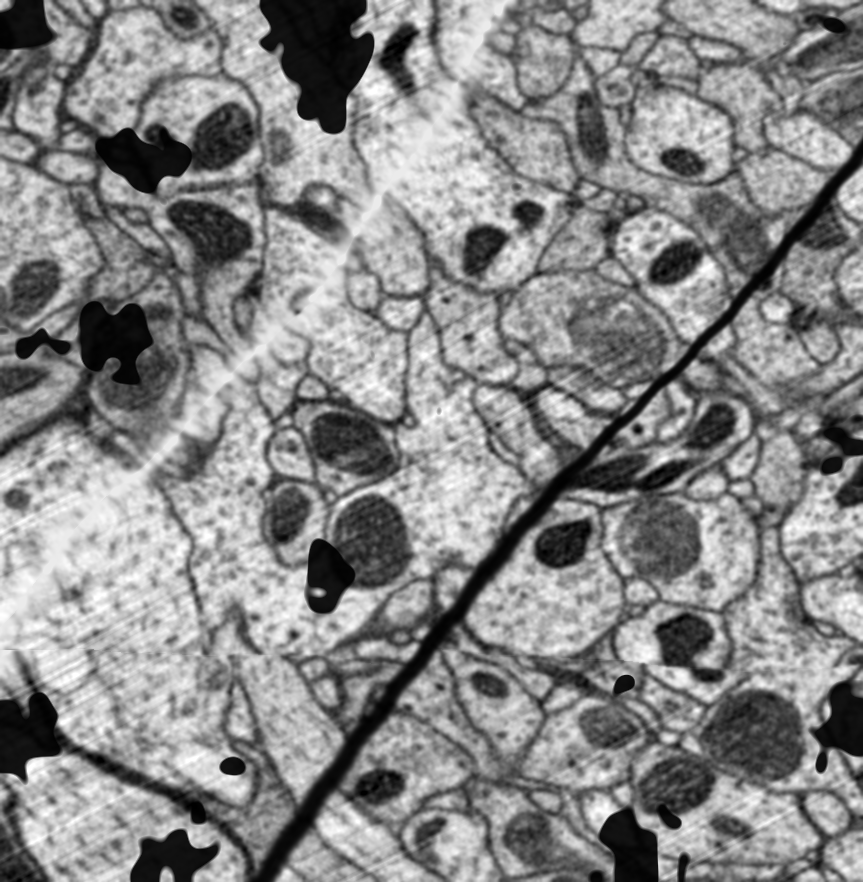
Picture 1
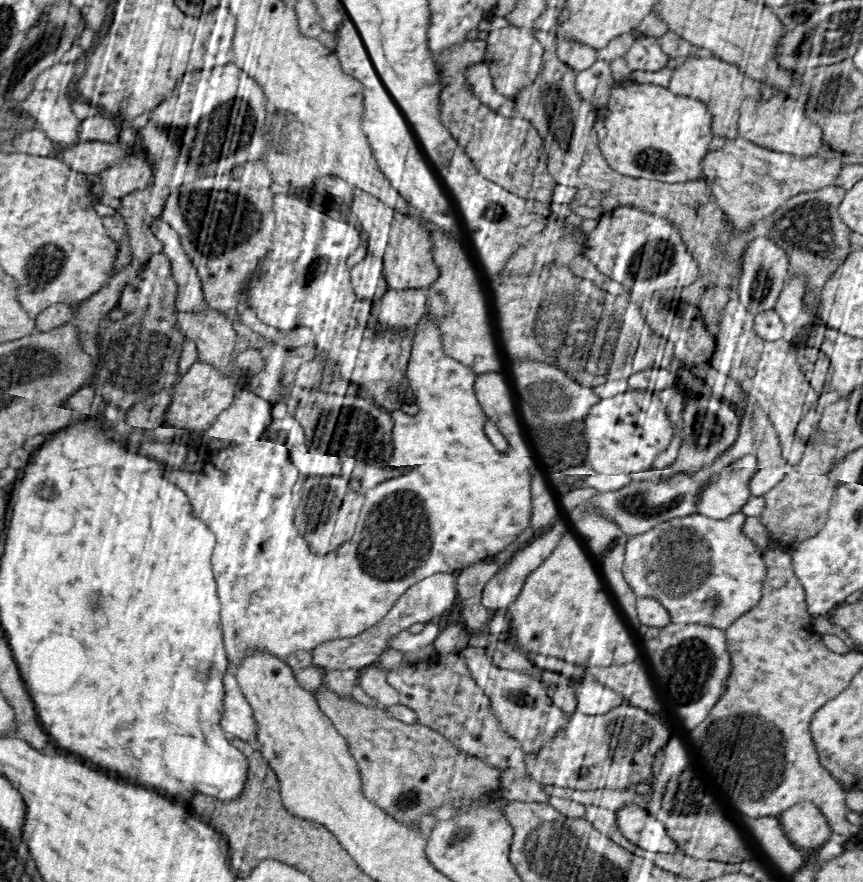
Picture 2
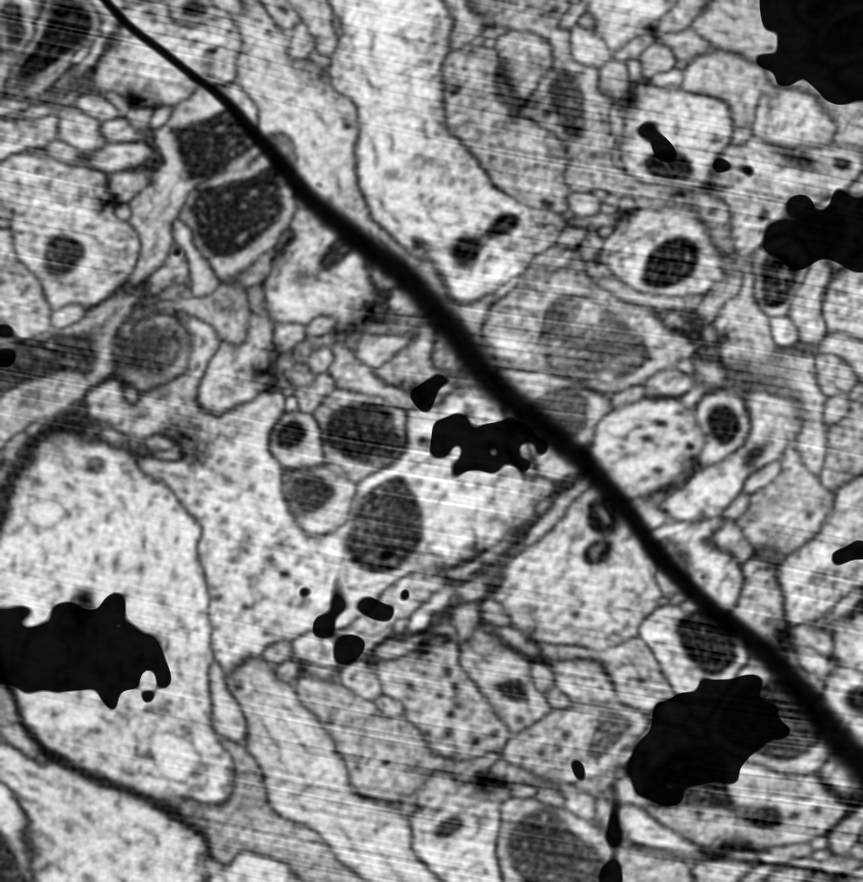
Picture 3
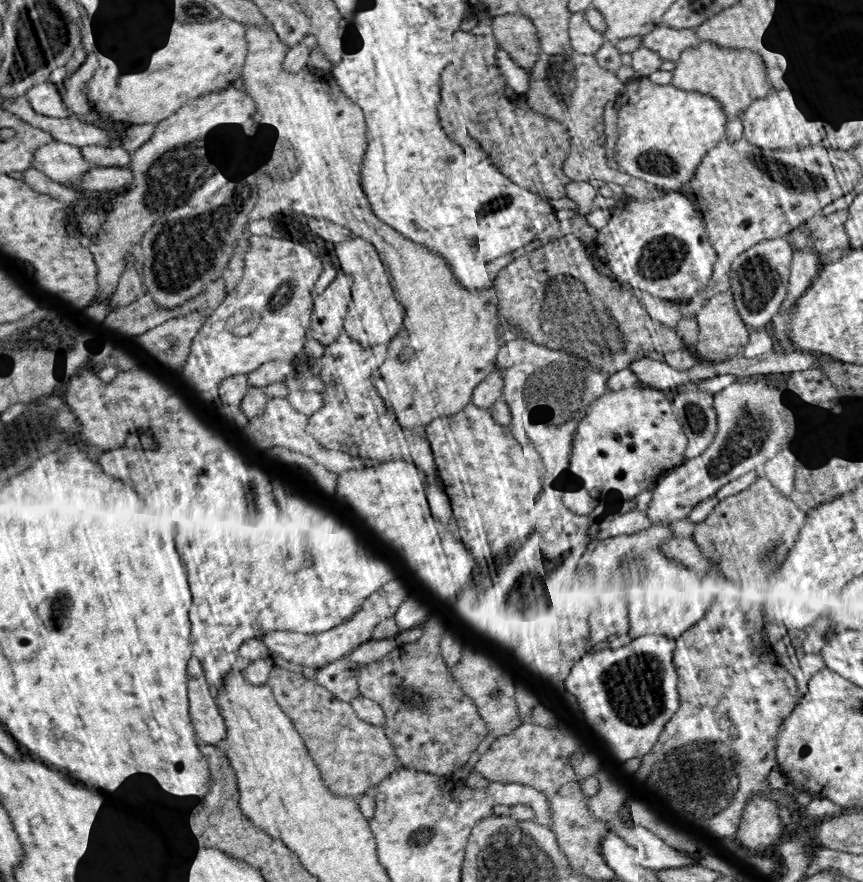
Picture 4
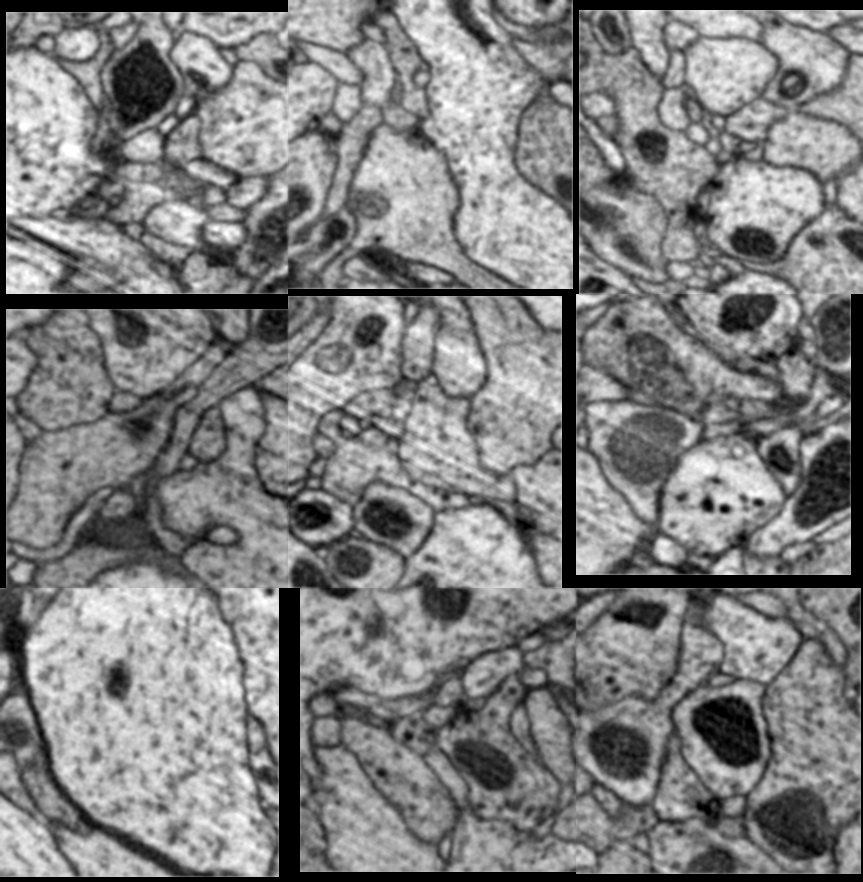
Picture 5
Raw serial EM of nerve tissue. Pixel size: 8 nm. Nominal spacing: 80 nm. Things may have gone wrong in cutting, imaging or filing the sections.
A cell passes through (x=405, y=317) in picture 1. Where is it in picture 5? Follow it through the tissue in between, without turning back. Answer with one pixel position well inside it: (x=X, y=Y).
(x=435, y=450)

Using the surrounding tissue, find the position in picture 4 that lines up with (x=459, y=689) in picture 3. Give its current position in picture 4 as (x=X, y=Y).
(x=439, y=695)

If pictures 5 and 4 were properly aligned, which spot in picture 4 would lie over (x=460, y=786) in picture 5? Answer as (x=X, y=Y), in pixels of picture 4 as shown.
(x=383, y=728)

